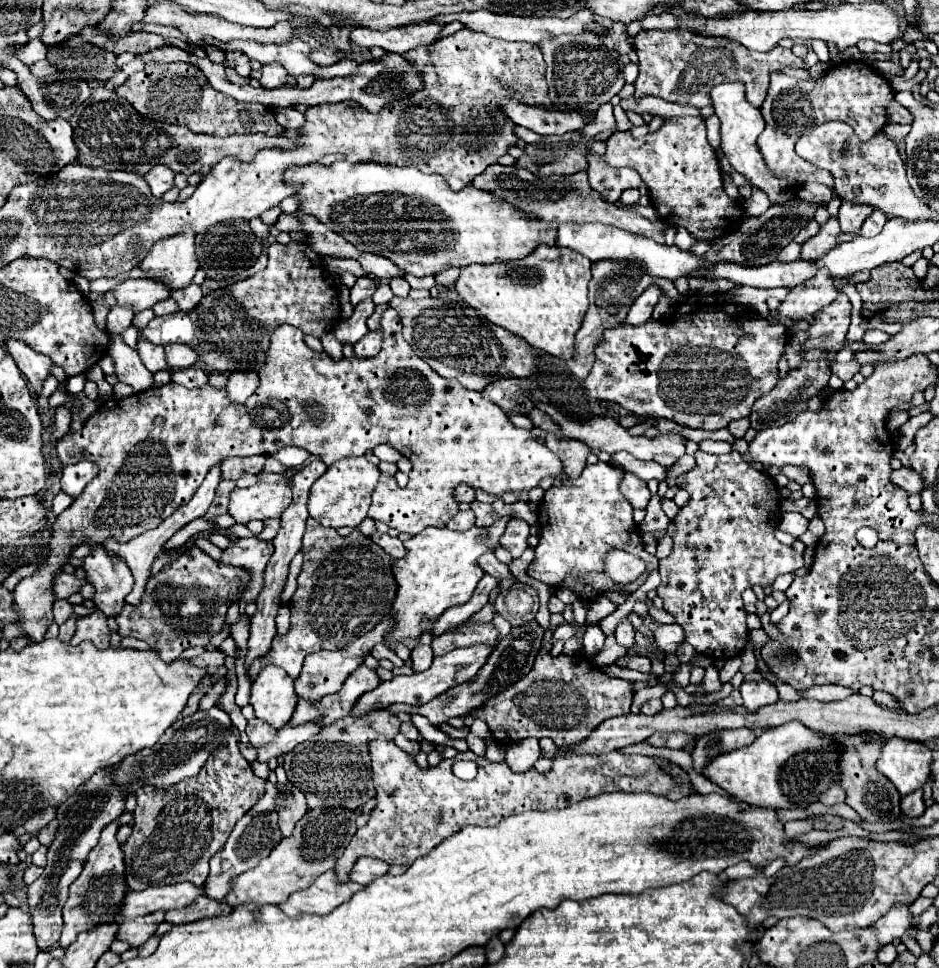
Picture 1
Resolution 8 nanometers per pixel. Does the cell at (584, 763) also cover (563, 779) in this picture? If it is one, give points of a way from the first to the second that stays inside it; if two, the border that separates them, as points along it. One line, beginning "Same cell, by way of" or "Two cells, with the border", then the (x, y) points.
Same cell, by way of (573, 771)

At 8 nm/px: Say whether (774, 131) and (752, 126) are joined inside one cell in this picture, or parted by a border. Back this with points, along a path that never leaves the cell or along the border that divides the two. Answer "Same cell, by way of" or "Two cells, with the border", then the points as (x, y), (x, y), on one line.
Two cells, with the border (760, 108), (766, 122), (765, 130), (758, 137), (761, 154), (770, 171), (780, 179), (787, 181), (790, 187), (795, 188)

